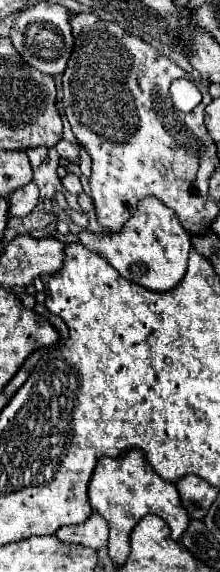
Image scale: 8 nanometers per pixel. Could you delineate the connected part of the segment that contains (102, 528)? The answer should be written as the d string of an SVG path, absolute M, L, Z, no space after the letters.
M92 512L86 522L56 530L56 538L98 550L108 542L108 522L98 512Z

